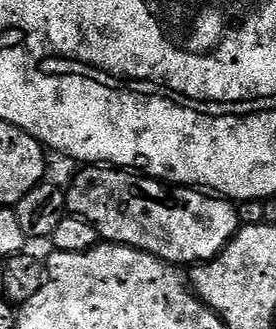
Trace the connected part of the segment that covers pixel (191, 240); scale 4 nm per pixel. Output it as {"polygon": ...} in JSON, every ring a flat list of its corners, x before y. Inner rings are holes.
{"polygon":[[90,164,79,170,65,187,66,209,92,223,107,243,131,246,183,268,215,258,240,229,239,207,225,196,167,184,130,168]]}

